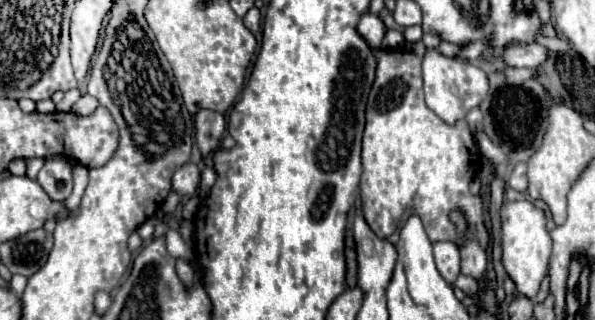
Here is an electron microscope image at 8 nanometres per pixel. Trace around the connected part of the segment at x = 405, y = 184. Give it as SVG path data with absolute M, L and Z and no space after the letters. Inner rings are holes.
M380 49L376 53L376 59L378 59L376 81L366 107L366 129L362 141L362 179L360 179L362 211L368 225L380 239L392 239L396 235L400 219L404 217L404 211L420 209L420 219L424 221L426 233L432 243L446 239L460 243L454 225L448 219L448 213L454 207L460 207L466 211L470 223L476 225L478 241L486 249L490 237L482 221L482 199L470 195L468 191L468 185L480 167L480 151L474 143L474 135L466 119L460 119L454 125L450 125L428 109L422 91L422 73L420 73L422 59L416 57L410 49Z

